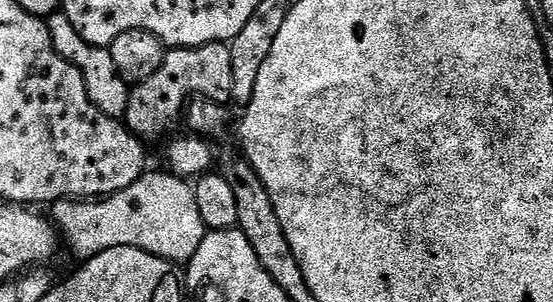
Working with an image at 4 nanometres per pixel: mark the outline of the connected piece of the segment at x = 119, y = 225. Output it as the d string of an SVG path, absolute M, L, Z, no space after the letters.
M166 170L147 171L128 190L97 200L57 200L52 212L61 239L82 262L116 246L132 246L178 266L189 262L196 250L200 250L200 242L204 242L208 231L196 207L193 187L183 177Z

